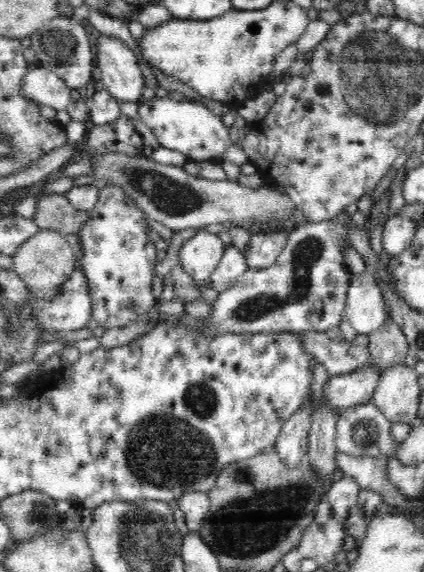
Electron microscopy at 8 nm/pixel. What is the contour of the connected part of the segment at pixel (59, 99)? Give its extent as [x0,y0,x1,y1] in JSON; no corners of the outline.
[20,65,72,110]

